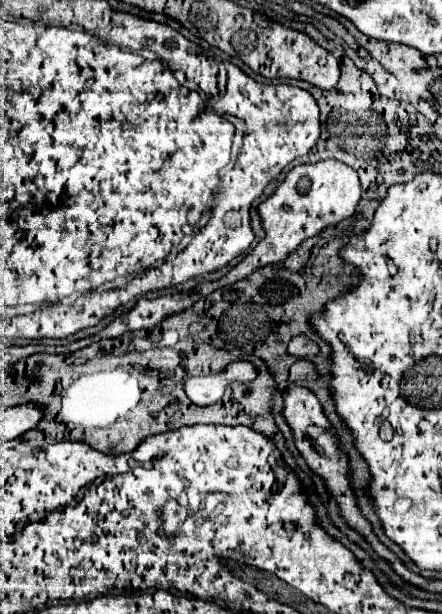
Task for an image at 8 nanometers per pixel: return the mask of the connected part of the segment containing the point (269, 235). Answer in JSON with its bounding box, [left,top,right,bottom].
[199,159,361,297]

